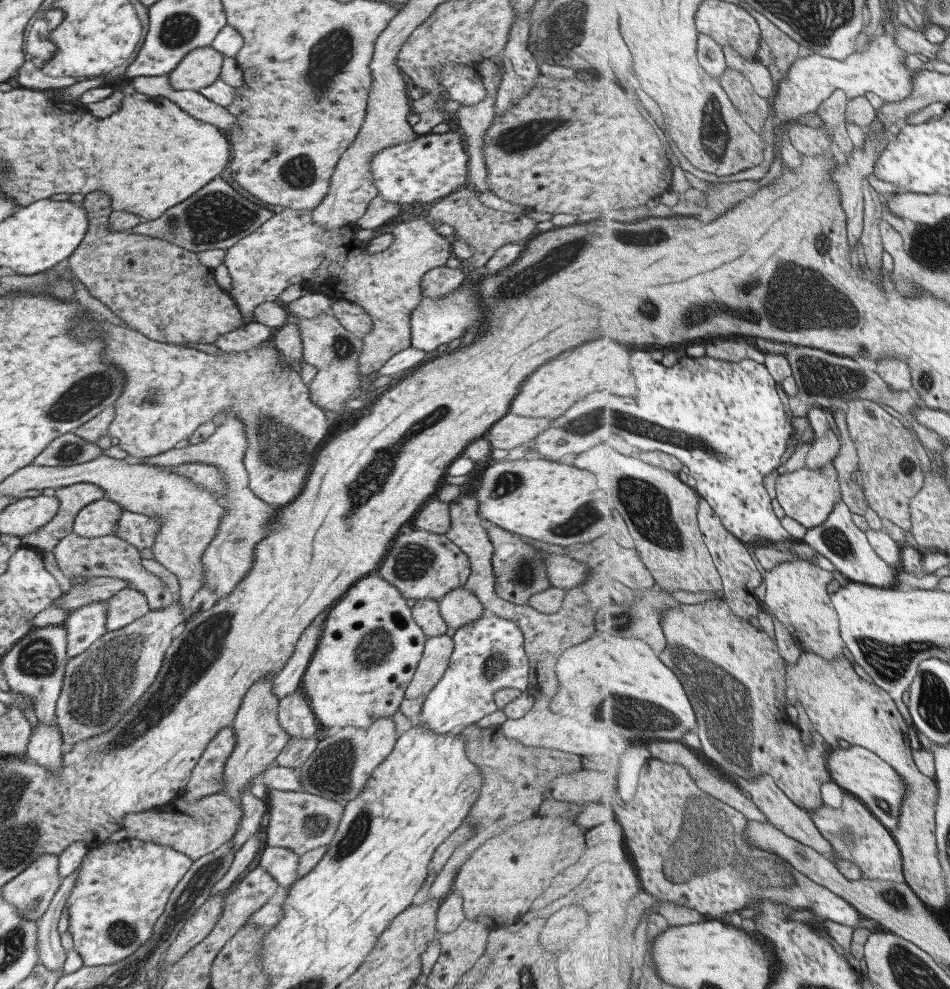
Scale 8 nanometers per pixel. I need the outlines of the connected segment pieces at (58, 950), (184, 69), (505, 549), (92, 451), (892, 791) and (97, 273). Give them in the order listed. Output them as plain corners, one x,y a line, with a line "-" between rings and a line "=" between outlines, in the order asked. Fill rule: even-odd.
78,866
69,876
62,879
59,890
52,896
46,912
36,921
36,953
39,962
47,970
62,972
66,952
63,950
60,935
57,933
57,922
64,908
64,902
74,885
=
210,45
193,47
170,70
166,77
175,90
194,90
208,87
218,78
222,54
=
495,525
489,527
489,531
486,533
493,545
494,551
491,557
493,584
494,591
499,595
499,598
513,604
526,606
526,600
530,594
551,587
546,577
543,551
533,549
521,541
521,537
495,527
=
67,432
47,444
47,448
41,451
32,463
39,466
71,466
89,462
101,455
114,459
128,458
128,454
119,446
109,446
107,449
97,448
96,444
85,442
83,438
=
851,745
849,749
831,748
826,759
832,780
838,786
866,804
887,829
892,832
898,829
903,802
907,798
907,785
903,781
903,776
891,766
891,763
883,760
872,750
855,745
=
90,192
89,194
85,194
80,206
83,207
84,213
86,214
87,228
83,238
76,246
76,249
73,250
67,258
68,267
70,268
70,272
78,278
81,284
83,284
90,296
109,308
109,310
111,310
111,312
113,312
121,322
125,322
127,326
131,326
133,330
137,330
137,332
143,334
143,336
148,340
167,343
168,345
181,346
187,343
214,345
221,335
233,332
243,326
241,324
241,316
236,308
236,304
232,302
232,299
227,292
221,289
220,286
216,285
213,270
204,268
204,266
199,264
197,253
185,250
184,248
175,246
174,244
169,244
166,240
161,240
160,238
150,238
147,235
143,236
142,234
132,234
125,230
108,230
106,226
108,223
108,216
112,213
112,210
110,207
109,197
105,196
105,194
101,194
101,192

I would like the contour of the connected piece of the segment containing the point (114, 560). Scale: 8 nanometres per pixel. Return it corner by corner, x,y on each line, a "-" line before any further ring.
71,532
59,539
59,542
53,547
52,553
62,575
69,581
77,576
83,576
83,578
87,576
88,579
107,577
125,580
129,588
135,588
144,594
150,610
165,608
175,601
173,594
164,588
161,579
143,568
140,563
139,550
133,544
127,544
114,534
83,538

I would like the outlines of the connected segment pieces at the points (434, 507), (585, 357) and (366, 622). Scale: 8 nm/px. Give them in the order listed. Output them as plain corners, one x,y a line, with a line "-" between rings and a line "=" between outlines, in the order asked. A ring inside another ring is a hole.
429,498
412,519
413,527
435,534
446,534
450,527
448,503
=
595,340
581,344
573,350
565,350
557,354
553,360
539,366
519,388
515,398
511,400
509,412
514,415
547,418
553,420
563,414
573,402
583,398
589,392
617,392
625,394
627,390
627,374
631,372
631,352
627,346
615,340
=
374,573
365,575
361,579
358,579
356,582
349,585
344,594
331,605
331,608
328,608
326,616
327,618
323,621
319,640
316,642
313,655
311,655
307,668
301,677
300,686
302,693
309,702
309,706
315,720
317,720
319,724
328,728
326,732
325,730
321,730
323,731
322,736
329,737
335,735
335,733
337,733
341,728
347,726
352,728
367,728
368,726
371,726
371,723
374,720
385,716
392,716
393,713
398,710
398,706
404,699
404,690
415,672
418,660
421,658
426,636
412,619
410,608
407,607
405,598
400,595
400,592
395,588
395,586
391,586
391,584
388,584
385,580
382,580

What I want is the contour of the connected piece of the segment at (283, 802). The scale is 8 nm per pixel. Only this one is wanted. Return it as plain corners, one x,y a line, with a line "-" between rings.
267,791
266,799
269,806
267,810
269,820
267,820
265,846
288,848
297,856
328,845
344,810
339,802
305,792

